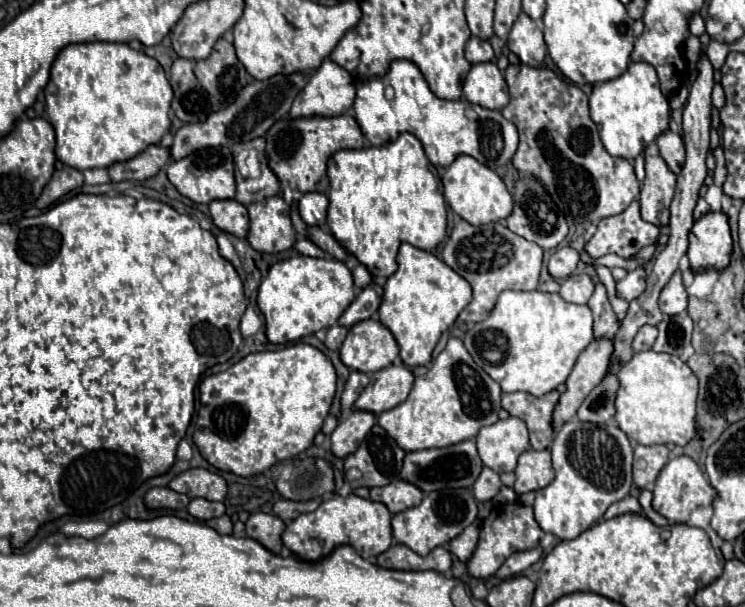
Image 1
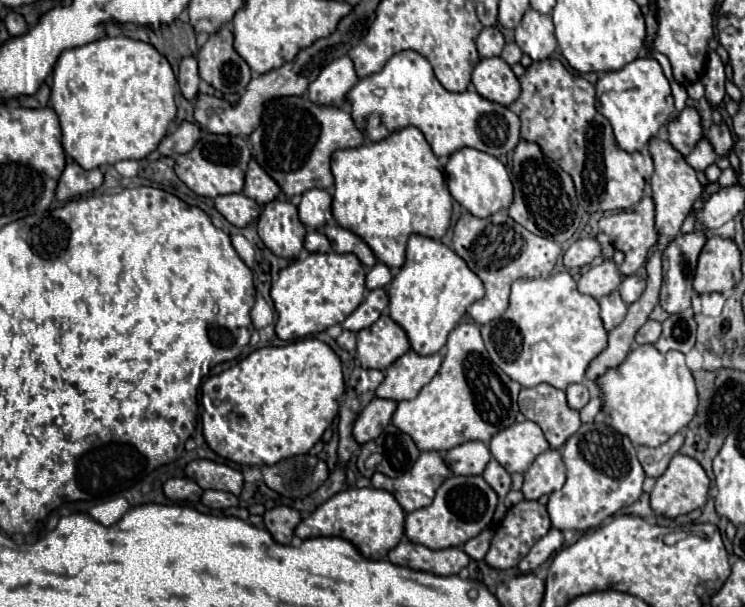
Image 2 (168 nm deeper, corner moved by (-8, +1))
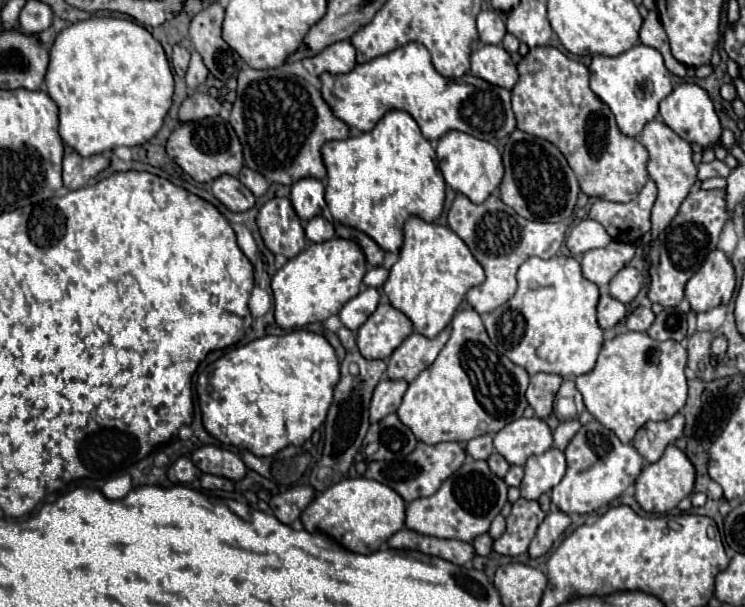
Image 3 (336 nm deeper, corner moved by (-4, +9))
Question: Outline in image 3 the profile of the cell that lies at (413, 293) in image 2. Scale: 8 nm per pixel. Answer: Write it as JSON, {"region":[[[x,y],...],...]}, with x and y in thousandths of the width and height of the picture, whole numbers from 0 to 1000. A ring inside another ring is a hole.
{"region":[[[548,357],[542,367],[542,404],[537,410],[537,427],[523,443],[515,466],[515,483],[532,509],[553,526],[558,549],[585,555],[607,529],[628,476],[644,470],[650,460],[647,437],[604,374],[572,367],[564,357]]]}

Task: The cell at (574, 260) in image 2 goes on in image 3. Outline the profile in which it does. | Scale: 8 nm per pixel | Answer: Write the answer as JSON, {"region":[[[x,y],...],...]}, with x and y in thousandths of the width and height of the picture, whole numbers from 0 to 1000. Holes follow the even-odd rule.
{"region":[[[781,361],[776,371],[768,374],[760,394],[760,407],[765,410],[768,420],[781,420],[787,414],[816,404],[816,397],[821,397],[821,390],[816,390],[813,377],[803,364]]]}

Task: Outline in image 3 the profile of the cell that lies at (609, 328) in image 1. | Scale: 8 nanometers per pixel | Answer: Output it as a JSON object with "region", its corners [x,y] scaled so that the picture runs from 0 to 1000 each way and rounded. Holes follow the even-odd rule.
{"region":[[[808,476],[805,499],[803,499],[803,535],[805,535],[811,545],[821,549],[821,545],[827,545],[830,532],[832,532],[838,522],[840,522],[840,502],[832,499],[832,496],[827,496],[827,493],[821,493],[821,489],[816,486],[816,479]]]}

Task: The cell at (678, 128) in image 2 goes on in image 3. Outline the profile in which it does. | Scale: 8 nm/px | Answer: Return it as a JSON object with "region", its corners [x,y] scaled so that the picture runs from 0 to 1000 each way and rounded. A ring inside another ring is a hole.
{"region":[[[913,137],[897,160],[891,160],[886,166],[886,193],[902,216],[907,216],[923,236],[937,236],[945,242],[966,239],[966,222],[969,222],[966,193],[950,153],[934,137]]]}

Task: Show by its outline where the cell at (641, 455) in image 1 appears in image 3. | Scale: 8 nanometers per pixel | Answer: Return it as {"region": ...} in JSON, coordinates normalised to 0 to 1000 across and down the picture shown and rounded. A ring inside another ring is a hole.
{"region":[[[907,680],[894,694],[867,694],[851,717],[848,733],[867,756],[867,763],[878,763],[886,756],[891,740],[905,730],[918,710],[918,684]]]}

